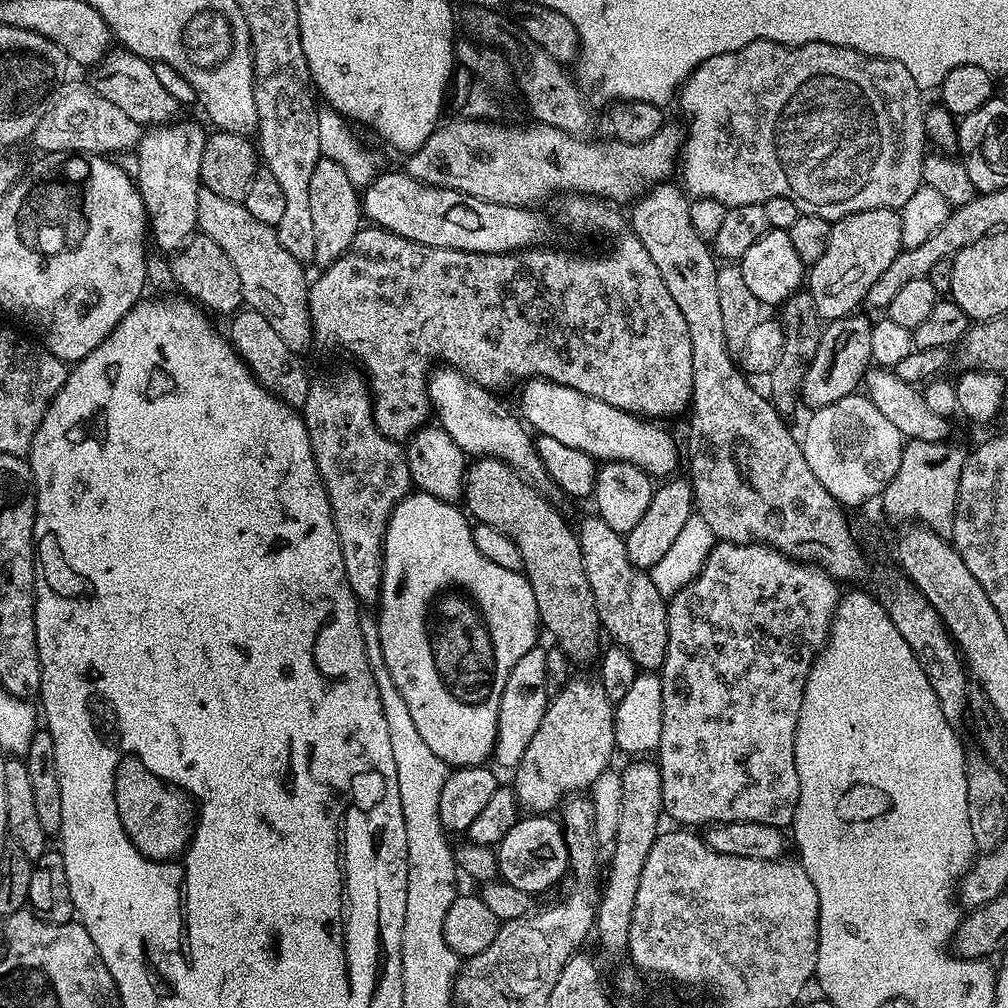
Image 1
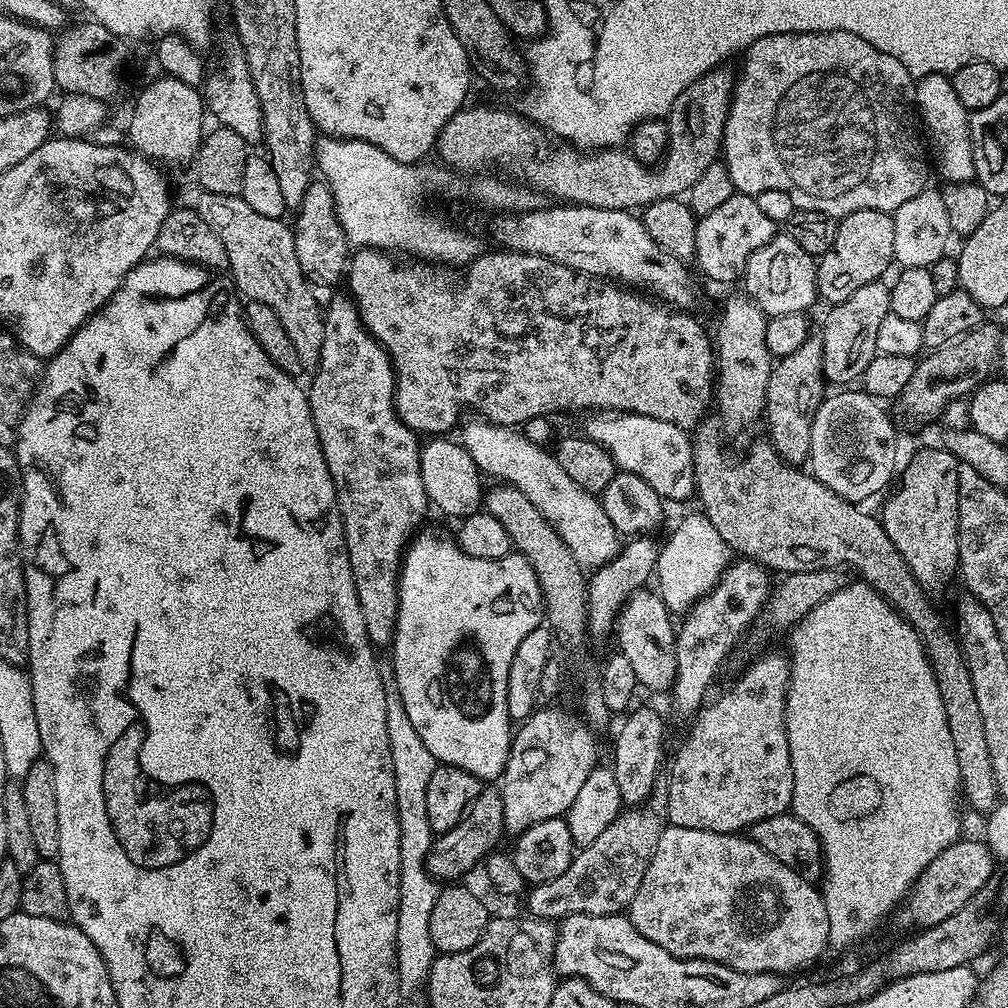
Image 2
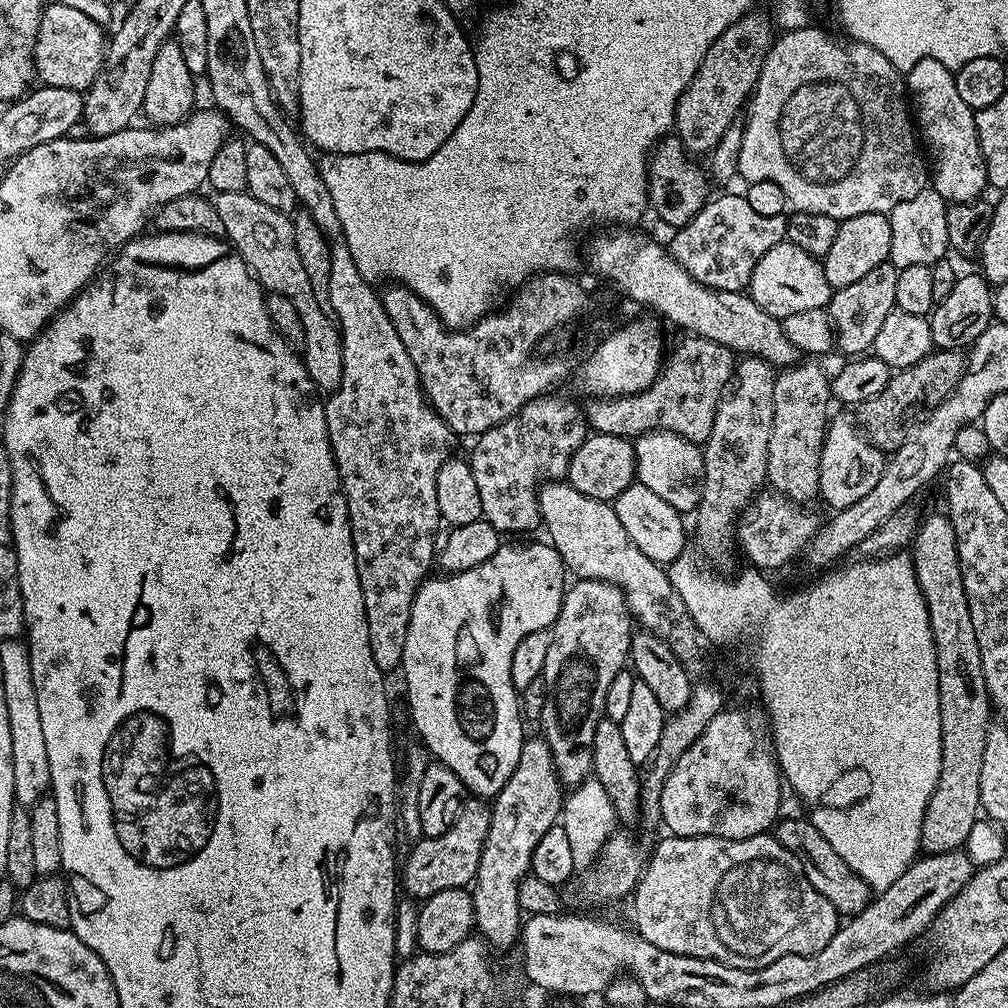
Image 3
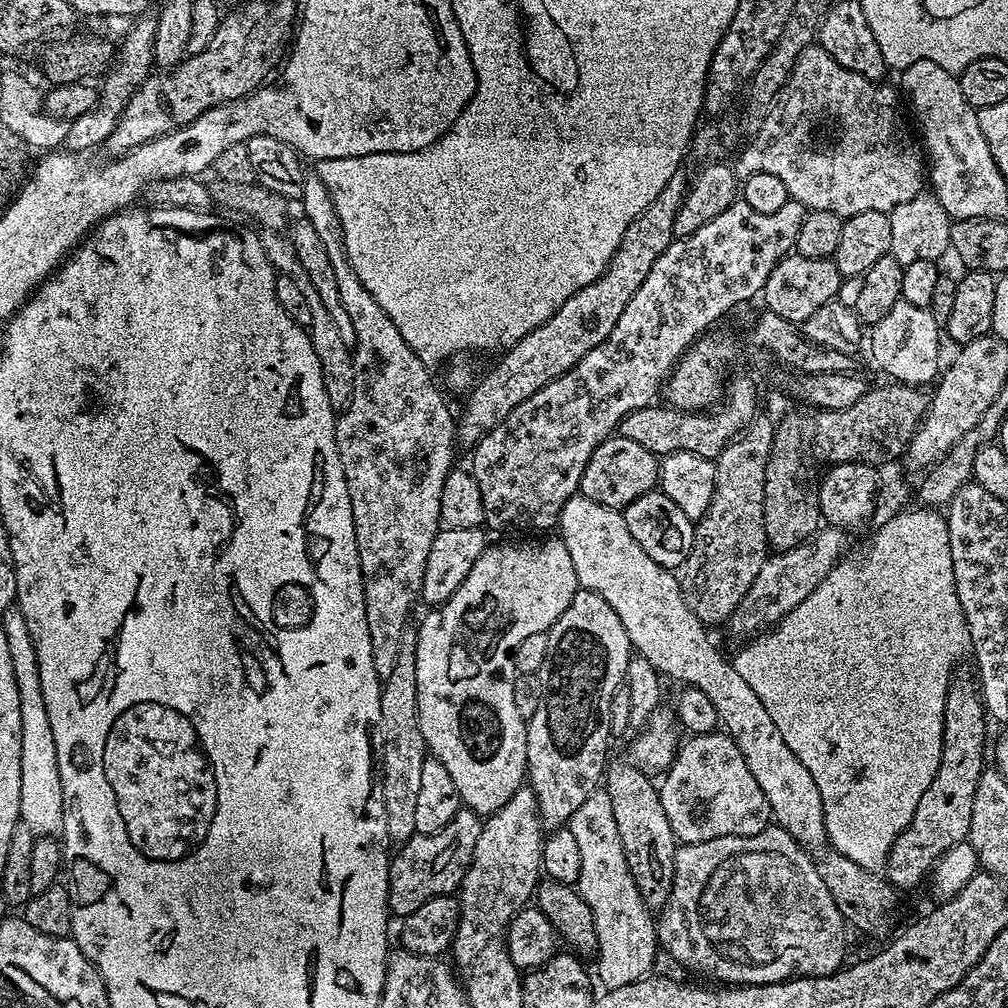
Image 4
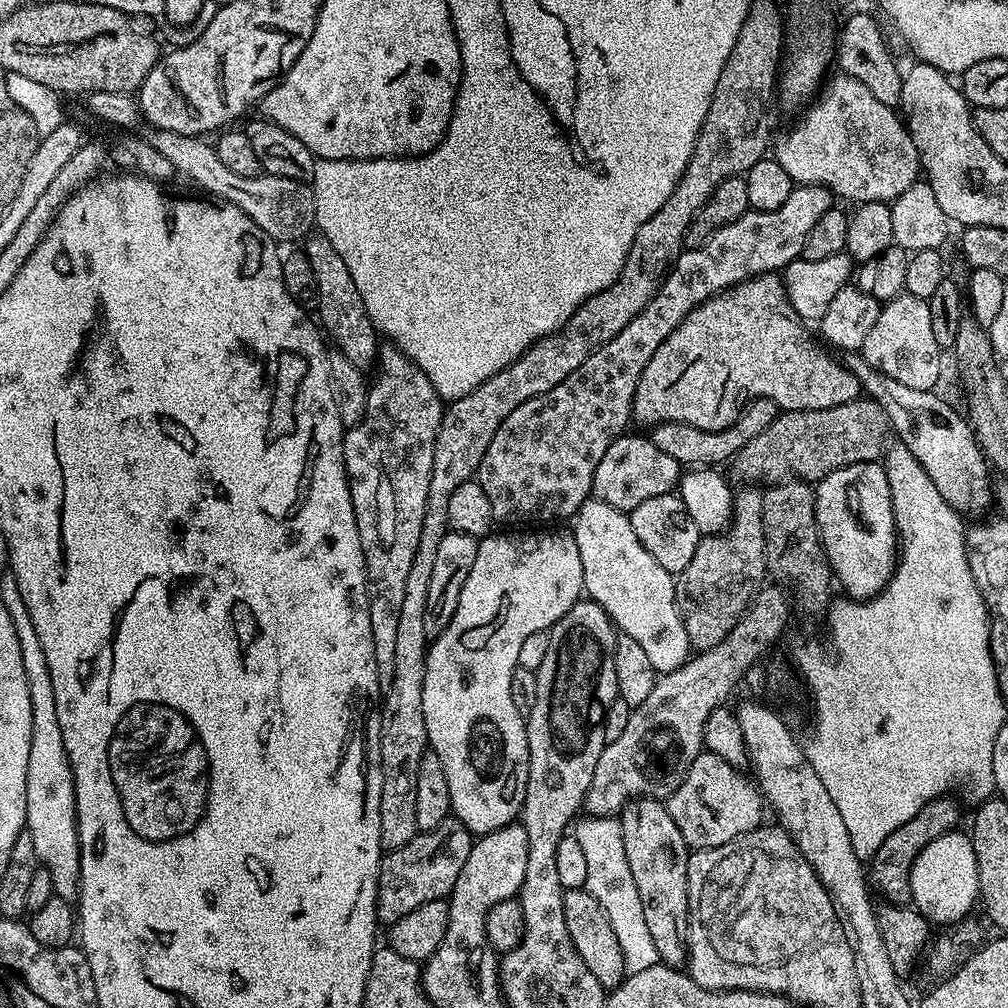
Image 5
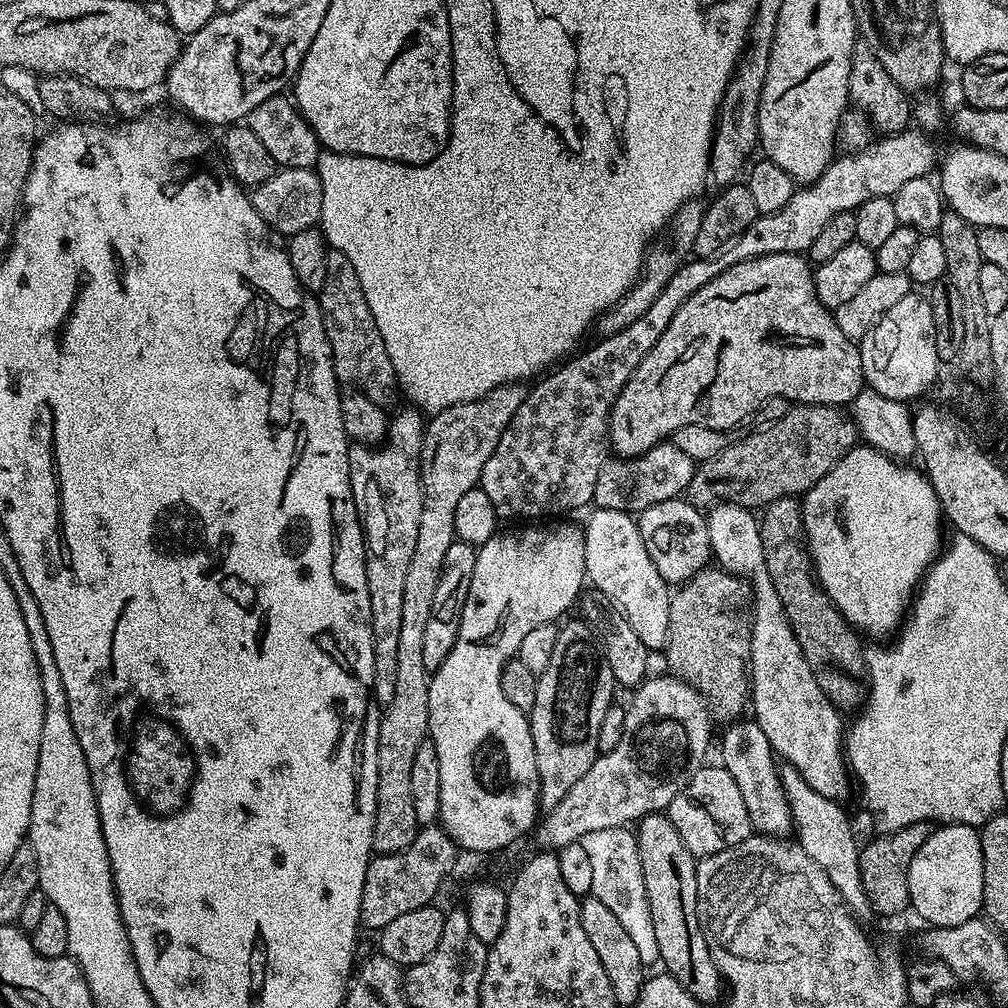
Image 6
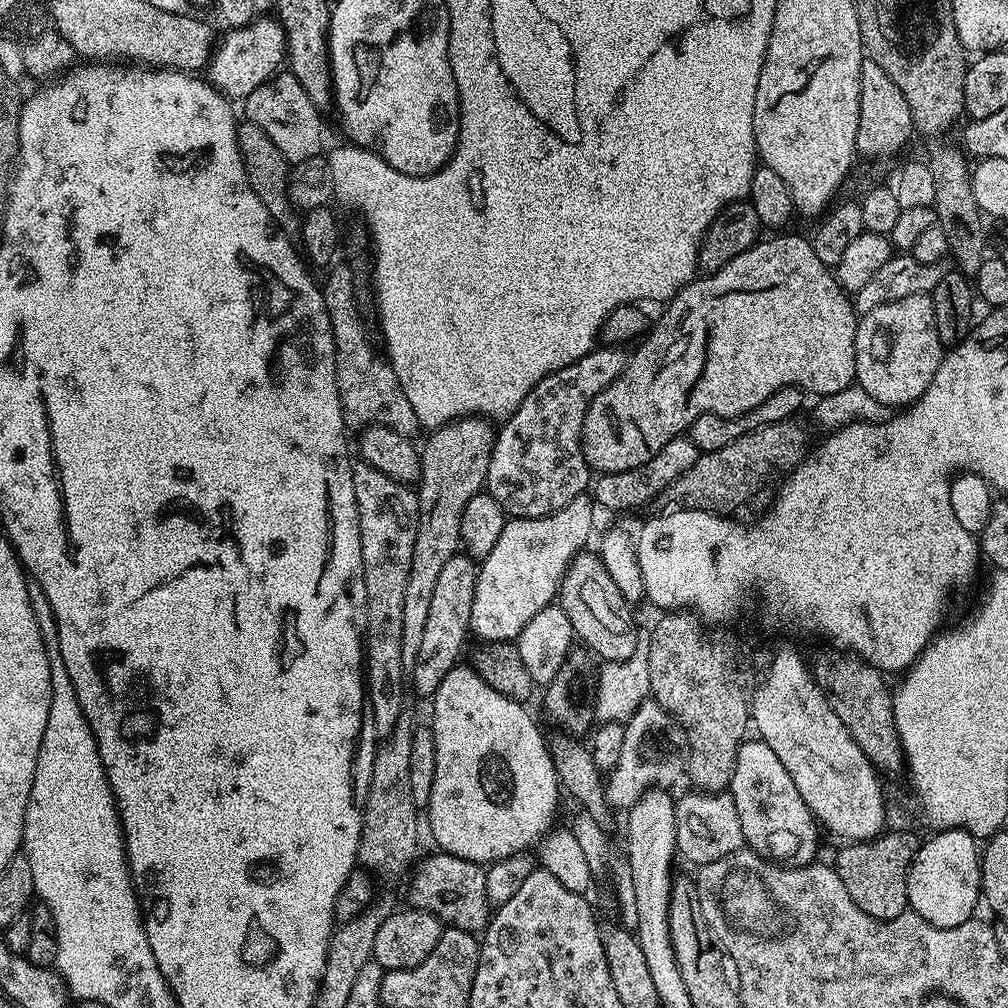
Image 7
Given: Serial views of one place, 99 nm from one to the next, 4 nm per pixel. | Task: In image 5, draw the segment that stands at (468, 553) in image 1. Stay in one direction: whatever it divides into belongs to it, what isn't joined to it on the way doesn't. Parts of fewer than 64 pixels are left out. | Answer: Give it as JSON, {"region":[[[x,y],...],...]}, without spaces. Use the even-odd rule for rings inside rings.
{"region":[[[524,530],[521,536],[496,536],[489,534],[480,540],[478,558],[474,558],[474,566],[470,566],[470,574],[466,574],[466,586],[462,586],[462,594],[458,598],[458,610],[454,610],[454,618],[428,645],[426,654],[426,678],[422,686],[422,714],[426,722],[428,748],[442,761],[442,770],[446,770],[446,783],[450,785],[451,815],[468,827],[469,832],[477,837],[487,832],[498,830],[502,826],[513,823],[524,811],[526,786],[528,785],[528,729],[525,713],[514,706],[514,698],[510,698],[510,678],[518,667],[518,650],[522,642],[530,638],[530,634],[548,632],[553,624],[558,623],[581,599],[584,592],[584,575],[582,574],[582,558],[578,554],[575,535],[568,532],[548,532],[552,530]]]}

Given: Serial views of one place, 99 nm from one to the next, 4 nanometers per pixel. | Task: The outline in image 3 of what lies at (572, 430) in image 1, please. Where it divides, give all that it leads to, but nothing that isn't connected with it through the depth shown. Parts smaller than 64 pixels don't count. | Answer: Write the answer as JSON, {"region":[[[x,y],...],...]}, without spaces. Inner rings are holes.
{"region":[[[647,432],[645,436],[635,437],[634,447],[636,449],[636,480],[649,490],[654,490],[658,498],[670,502],[674,510],[681,514],[695,513],[702,498],[702,485],[704,484],[704,453],[701,445],[690,442],[673,432]]]}

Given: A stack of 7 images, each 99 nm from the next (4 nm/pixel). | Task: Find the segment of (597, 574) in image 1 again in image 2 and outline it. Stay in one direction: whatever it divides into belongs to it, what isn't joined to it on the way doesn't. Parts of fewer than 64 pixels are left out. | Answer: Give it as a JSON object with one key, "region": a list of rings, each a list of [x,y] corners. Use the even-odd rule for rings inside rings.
{"region":[[[655,590],[635,592],[616,615],[614,637],[616,636],[617,642],[620,643],[617,644],[618,651],[630,661],[641,689],[671,693],[672,684],[676,680],[677,631],[673,613],[668,611],[659,592]]]}

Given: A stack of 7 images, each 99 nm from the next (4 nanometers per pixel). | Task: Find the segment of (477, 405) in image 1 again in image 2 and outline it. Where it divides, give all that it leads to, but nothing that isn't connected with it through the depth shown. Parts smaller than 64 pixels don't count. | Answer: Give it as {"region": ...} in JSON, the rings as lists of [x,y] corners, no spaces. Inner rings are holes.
{"region":[[[472,418],[468,425],[465,423],[462,443],[464,449],[474,458],[485,477],[497,476],[497,481],[513,484],[558,530],[558,538],[566,542],[570,554],[585,570],[595,570],[608,564],[620,555],[622,537],[617,532],[614,522],[606,518],[606,510],[600,505],[599,499],[593,493],[582,490],[566,470],[556,461],[555,455],[547,447],[530,442],[523,431],[507,428],[501,424],[490,424],[483,418]]]}

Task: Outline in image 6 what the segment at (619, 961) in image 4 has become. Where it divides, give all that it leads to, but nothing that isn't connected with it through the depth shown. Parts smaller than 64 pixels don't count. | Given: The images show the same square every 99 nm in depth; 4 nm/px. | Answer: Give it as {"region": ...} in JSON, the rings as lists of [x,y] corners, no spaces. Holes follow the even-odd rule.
{"region":[[[631,827],[614,830],[593,830],[583,836],[578,843],[590,857],[591,895],[614,910],[618,922],[630,934],[639,957],[646,966],[659,961],[658,942],[654,938],[654,922],[650,922],[650,902],[646,902],[646,882],[642,882],[642,862],[638,858],[636,833]]]}

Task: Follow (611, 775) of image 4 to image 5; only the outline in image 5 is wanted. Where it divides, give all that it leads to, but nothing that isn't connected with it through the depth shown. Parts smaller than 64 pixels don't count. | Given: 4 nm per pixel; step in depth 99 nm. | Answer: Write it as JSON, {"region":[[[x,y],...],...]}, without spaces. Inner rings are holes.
{"region":[[[651,798],[630,800],[623,812],[619,813],[618,819],[622,826],[622,846],[626,846],[626,862],[630,862],[630,874],[638,889],[638,899],[642,901],[642,915],[646,918],[650,938],[654,938],[654,950],[658,950],[661,961],[669,968],[680,968],[688,958],[688,857],[690,855],[688,843],[682,838],[682,830],[678,830],[678,826],[674,826],[674,818],[670,818],[667,803]]]}

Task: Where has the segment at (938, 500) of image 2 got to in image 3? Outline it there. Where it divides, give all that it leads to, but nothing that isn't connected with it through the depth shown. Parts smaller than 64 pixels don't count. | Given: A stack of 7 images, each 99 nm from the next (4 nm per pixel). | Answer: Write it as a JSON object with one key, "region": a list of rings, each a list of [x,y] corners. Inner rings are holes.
{"region":[[[932,512],[923,517],[919,523],[919,527],[915,532],[915,540],[910,545],[910,555],[912,565],[916,570],[918,584],[924,595],[924,601],[928,607],[928,617],[930,618],[930,630],[934,638],[934,646],[936,647],[936,665],[938,666],[938,690],[940,691],[940,737],[942,738],[942,766],[938,774],[938,782],[934,786],[934,790],[930,794],[930,802],[926,806],[926,814],[922,822],[922,838],[920,839],[921,849],[927,855],[942,854],[943,852],[954,852],[963,849],[967,845],[970,838],[970,830],[974,830],[974,822],[981,815],[980,791],[978,790],[978,778],[982,774],[982,750],[986,750],[986,734],[988,733],[988,725],[994,716],[994,709],[991,700],[988,698],[986,690],[986,678],[982,670],[982,658],[980,657],[980,647],[978,646],[978,634],[974,634],[974,621],[970,619],[970,606],[966,602],[966,590],[962,582],[962,570],[960,569],[960,559],[958,558],[958,542],[954,538],[954,526],[950,518],[943,512]]]}

